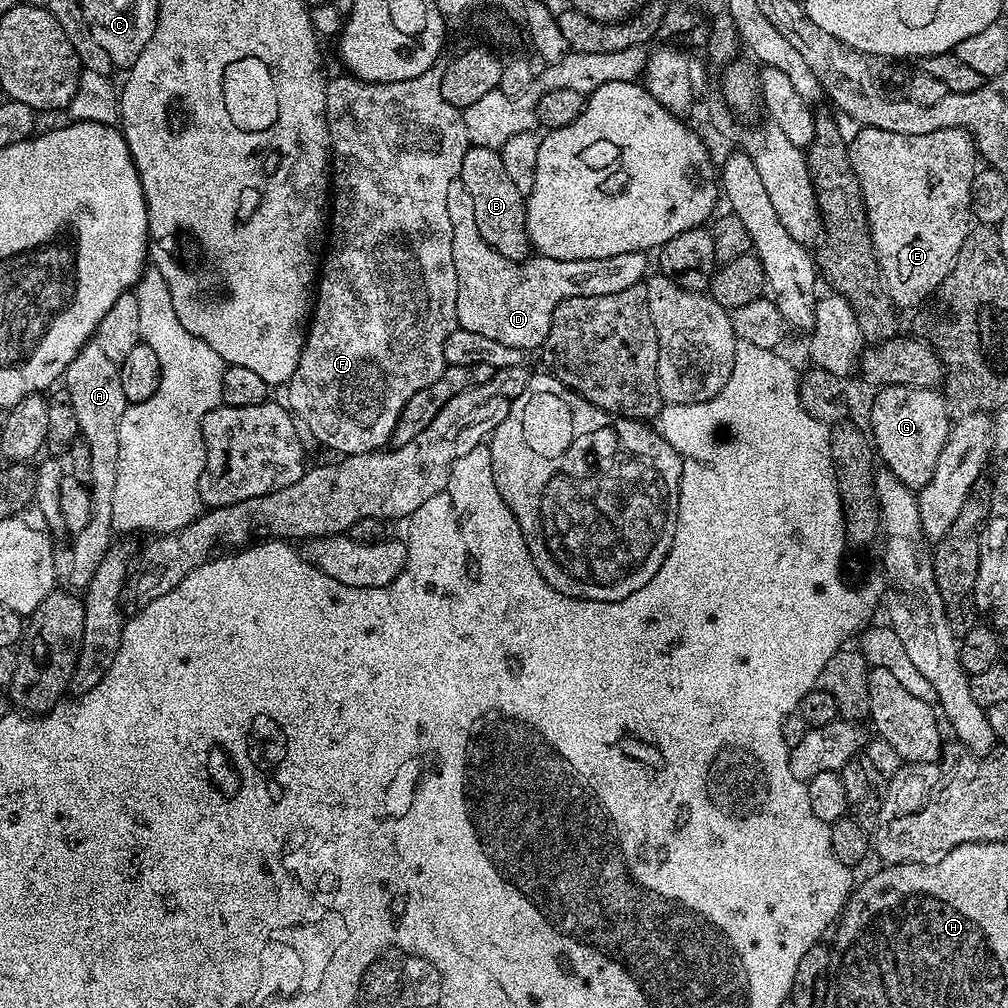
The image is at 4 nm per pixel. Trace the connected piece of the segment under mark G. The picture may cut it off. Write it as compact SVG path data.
M890 384L879 389L880 392L872 400L872 409L868 412L868 420L872 423L870 427L870 440L874 445L875 451L885 460L887 471L894 473L898 479L903 482L908 488L913 490L919 490L926 486L926 482L930 482L930 478L934 478L934 466L938 462L938 454L942 454L942 446L946 446L948 441L948 432L951 430L954 423L953 417L950 415L950 409L948 407L948 401L944 399L943 395L936 388L915 388L909 384Z

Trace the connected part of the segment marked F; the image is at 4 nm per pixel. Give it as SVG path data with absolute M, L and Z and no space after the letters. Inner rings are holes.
M433 66L426 70L426 74L418 74L418 78L402 82L371 84L351 74L336 76L333 80L331 77L327 81L326 114L334 153L334 179L330 184L330 247L322 260L318 291L314 297L312 318L308 337L304 340L302 358L286 385L286 404L301 421L304 419L308 423L308 428L318 443L340 452L341 457L357 456L363 452L379 452L391 441L406 402L410 402L410 398L414 398L418 390L426 390L426 386L438 382L438 378L444 373L446 338L450 338L452 331L458 327L458 274L454 270L452 227L446 198L450 195L450 186L460 178L462 158L466 158L466 150L470 145L463 111L450 106L450 102L446 102L446 98L442 96L443 74L443 67Z

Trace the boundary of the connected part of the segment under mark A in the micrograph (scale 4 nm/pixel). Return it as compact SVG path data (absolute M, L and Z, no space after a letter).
M94 342L85 344L83 350L71 360L70 366L64 371L62 384L70 394L74 414L78 414L80 436L89 446L91 459L92 509L86 526L71 537L72 565L68 568L68 580L73 584L71 587L83 590L88 587L94 570L98 570L102 558L114 543L112 507L118 470L118 422L122 422L122 414L128 409L129 402L126 394L122 394L119 367Z

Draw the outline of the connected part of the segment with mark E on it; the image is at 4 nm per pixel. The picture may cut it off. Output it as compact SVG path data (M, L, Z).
M861 127L857 137L849 143L848 157L852 159L852 169L862 186L862 198L868 215L868 225L872 235L872 245L876 251L876 261L880 263L880 275L884 278L884 286L888 289L890 298L897 309L912 308L924 299L931 297L942 281L950 274L958 254L962 250L962 242L970 231L970 217L972 216L972 203L970 202L970 186L974 182L978 171L978 153L972 136L963 128L947 128L934 130L934 134L894 134L890 130Z

